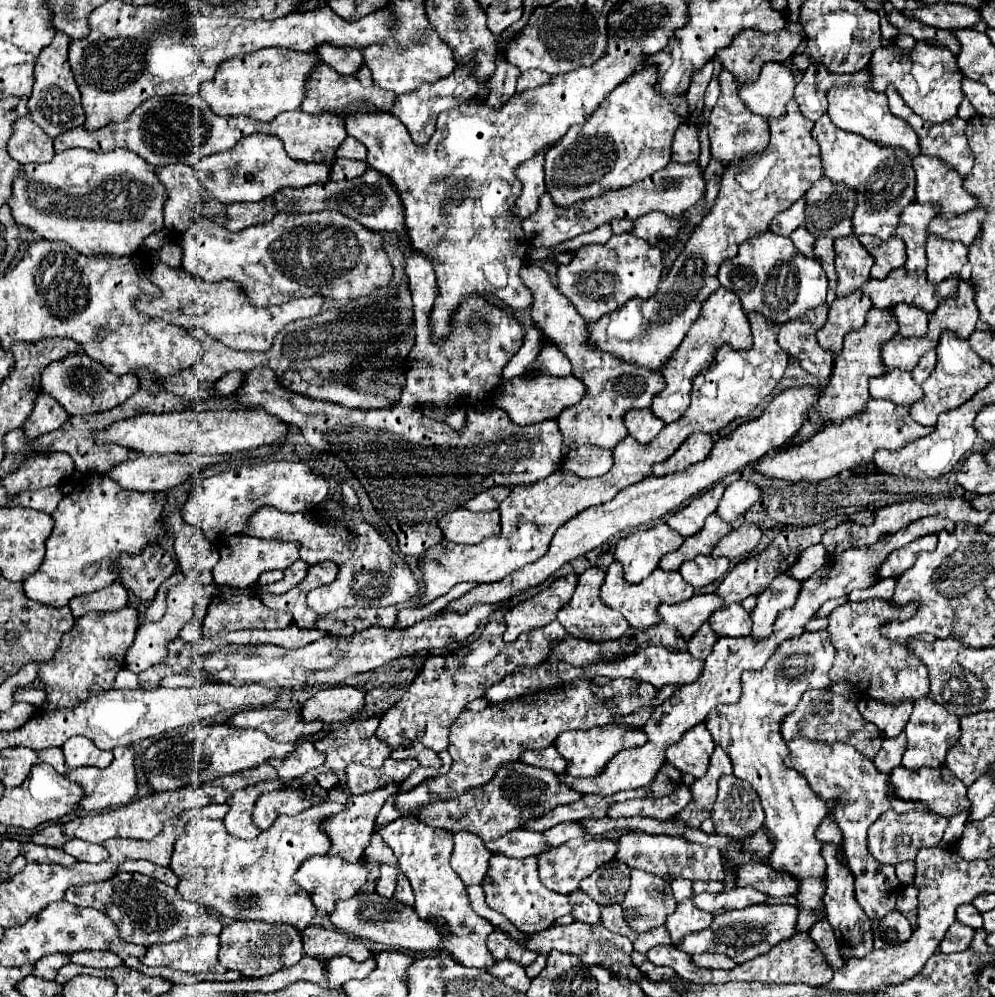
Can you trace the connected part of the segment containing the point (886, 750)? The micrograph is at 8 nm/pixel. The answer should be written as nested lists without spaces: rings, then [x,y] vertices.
[[[898,734],[894,738],[884,738],[880,752],[874,758],[874,766],[886,774],[890,774],[896,766],[900,766],[900,760],[906,752],[906,734]]]

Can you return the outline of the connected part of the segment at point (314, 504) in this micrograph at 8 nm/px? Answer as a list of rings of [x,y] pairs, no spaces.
[[[262,462],[202,480],[190,494],[182,516],[192,528],[202,532],[206,540],[218,544],[222,542],[222,538],[242,532],[252,514],[258,512],[262,506],[272,506],[280,512],[304,512],[318,508],[326,494],[328,480],[314,474],[304,462]]]

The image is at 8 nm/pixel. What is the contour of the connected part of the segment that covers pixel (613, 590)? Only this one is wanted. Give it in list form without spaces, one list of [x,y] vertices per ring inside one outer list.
[[[612,562],[608,572],[606,572],[606,582],[602,584],[602,602],[614,610],[618,610],[632,628],[638,630],[646,630],[650,626],[656,626],[658,622],[658,606],[660,604],[678,604],[688,600],[694,594],[694,588],[684,582],[684,578],[680,576],[680,572],[664,572],[660,568],[656,568],[644,582],[640,584],[630,584],[624,580],[622,574],[622,564],[620,562]]]

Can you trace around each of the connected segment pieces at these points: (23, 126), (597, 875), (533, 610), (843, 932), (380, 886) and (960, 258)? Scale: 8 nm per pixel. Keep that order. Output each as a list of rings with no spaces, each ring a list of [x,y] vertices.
[[[22,116],[14,122],[14,136],[10,136],[8,154],[20,164],[50,162],[54,156],[52,138],[28,116]]]
[[[618,860],[600,866],[594,874],[580,882],[580,888],[600,906],[622,904],[630,886],[630,868]]]
[[[568,574],[564,578],[558,578],[550,584],[550,588],[538,592],[536,596],[516,604],[506,614],[508,630],[504,634],[504,640],[516,640],[520,634],[530,632],[534,628],[542,628],[556,620],[556,612],[570,602],[574,590],[578,584],[578,574]]]
[[[824,844],[822,846],[822,856],[826,860],[826,894],[824,894],[824,904],[826,904],[826,918],[834,930],[840,954],[844,960],[850,958],[864,958],[870,954],[872,948],[872,920],[866,918],[866,912],[860,908],[860,904],[854,898],[854,876],[852,872],[836,858],[838,848]]]
[[[380,866],[380,878],[376,882],[376,892],[382,894],[384,898],[392,898],[396,882],[398,882],[396,866]]]
[[[928,238],[928,282],[938,284],[952,274],[960,274],[968,262],[968,248],[962,242],[950,242],[946,238]]]

